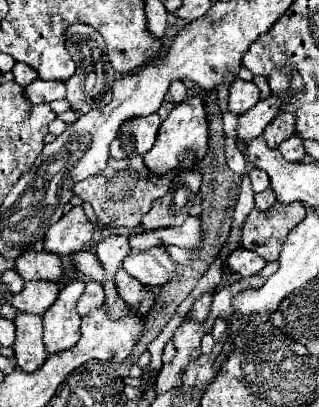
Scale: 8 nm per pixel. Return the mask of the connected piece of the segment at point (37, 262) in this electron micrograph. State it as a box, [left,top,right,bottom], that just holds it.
[16,252,64,282]

